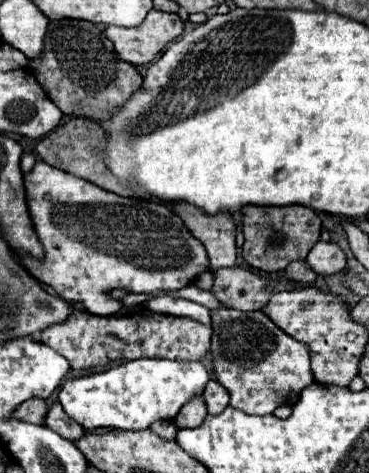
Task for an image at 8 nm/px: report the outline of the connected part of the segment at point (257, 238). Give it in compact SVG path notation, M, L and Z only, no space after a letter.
M246 205L242 207L242 231L246 243L242 247L242 257L246 265L276 273L284 271L292 261L304 261L308 251L320 239L320 217L314 209L304 205L286 205L286 207L258 207Z

